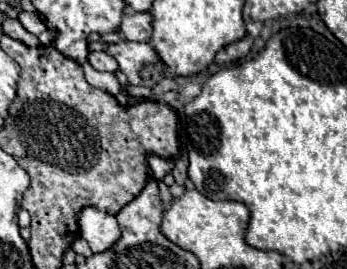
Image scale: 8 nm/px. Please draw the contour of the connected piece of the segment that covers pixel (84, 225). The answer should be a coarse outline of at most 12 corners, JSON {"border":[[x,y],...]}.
{"border":[[93,206],[79,212],[79,232],[93,252],[119,238],[115,216]]}

